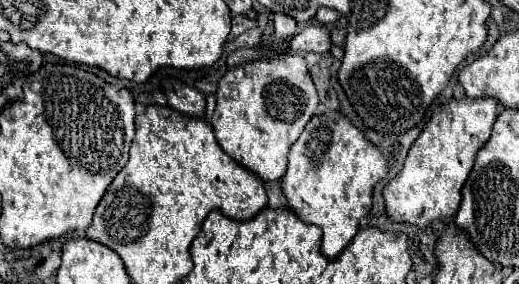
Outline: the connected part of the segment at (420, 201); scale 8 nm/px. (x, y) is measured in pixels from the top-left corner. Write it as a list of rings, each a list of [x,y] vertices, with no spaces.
[[[451,97],[435,107],[421,135],[411,145],[403,169],[383,189],[387,213],[393,221],[407,221],[425,229],[433,223],[433,219],[449,221],[457,213],[463,183],[473,169],[477,151],[491,137],[497,107],[499,105],[493,97],[477,97],[477,101],[469,101],[469,97]]]

